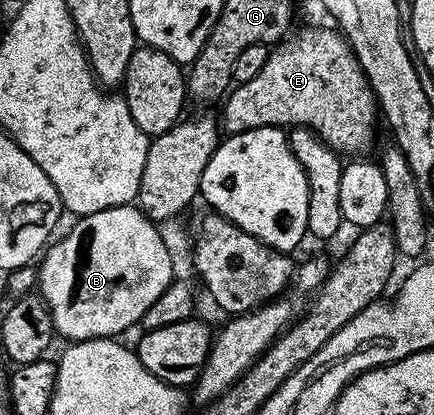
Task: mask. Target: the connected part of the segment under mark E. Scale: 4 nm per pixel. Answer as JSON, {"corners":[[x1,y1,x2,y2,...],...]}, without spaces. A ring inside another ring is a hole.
{"corners":[[337,28,331,29,302,29,294,38,283,40,277,47,271,48,268,63,264,63,264,67,252,79,248,79,248,83,243,85,235,84,229,90,228,96,224,103,226,106,222,109,222,117,220,116,220,125,227,134,243,133,244,131,252,131,256,127,268,127,276,125,279,127,293,127,302,125,305,129,311,129,329,149,334,149,339,155,366,155,370,148,374,145,374,124,380,121,380,110,378,102,374,99,374,92,370,90,369,83,366,82,366,76,362,74,360,63,356,59,356,55,350,49,350,42]]}

